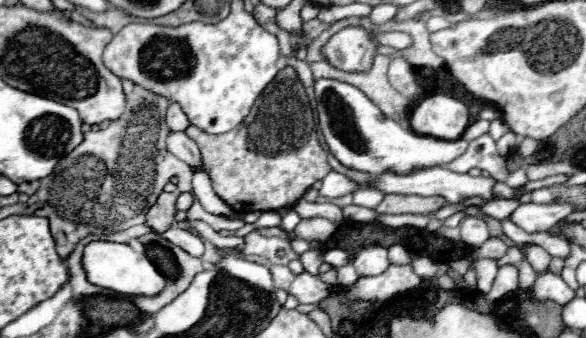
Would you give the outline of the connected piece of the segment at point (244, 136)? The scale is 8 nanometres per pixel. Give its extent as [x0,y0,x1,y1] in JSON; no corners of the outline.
[185,68,331,212]

